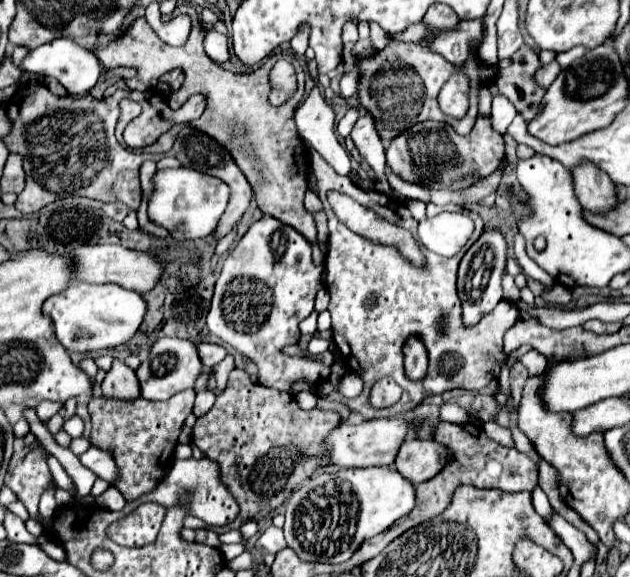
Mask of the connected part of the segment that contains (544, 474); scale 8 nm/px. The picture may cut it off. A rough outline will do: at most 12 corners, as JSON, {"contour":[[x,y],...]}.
{"contour":[[547,461],[539,465],[539,487],[551,507],[581,529],[591,543],[600,539],[577,511],[559,495],[557,471]]}

